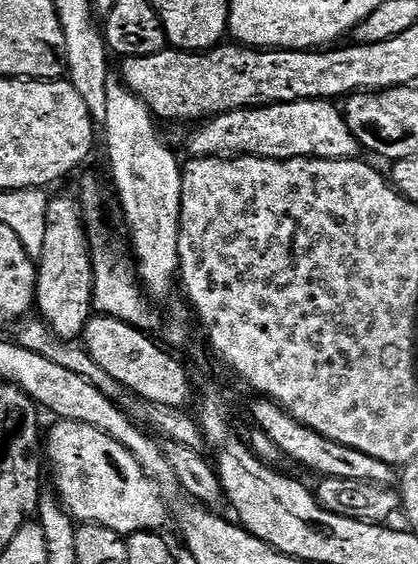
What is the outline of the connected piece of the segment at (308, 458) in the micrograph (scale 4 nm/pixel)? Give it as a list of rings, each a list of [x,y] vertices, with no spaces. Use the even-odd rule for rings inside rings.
[[[255,398],[251,404],[251,420],[258,431],[265,433],[275,448],[303,468],[311,472],[320,472],[320,477],[353,478],[357,482],[373,482],[374,484],[394,485],[397,472],[392,465],[381,462],[377,458],[369,458],[369,454],[361,454],[361,450],[353,450],[349,446],[341,446],[321,434],[317,430],[309,430],[297,418],[293,418],[274,400]]]

